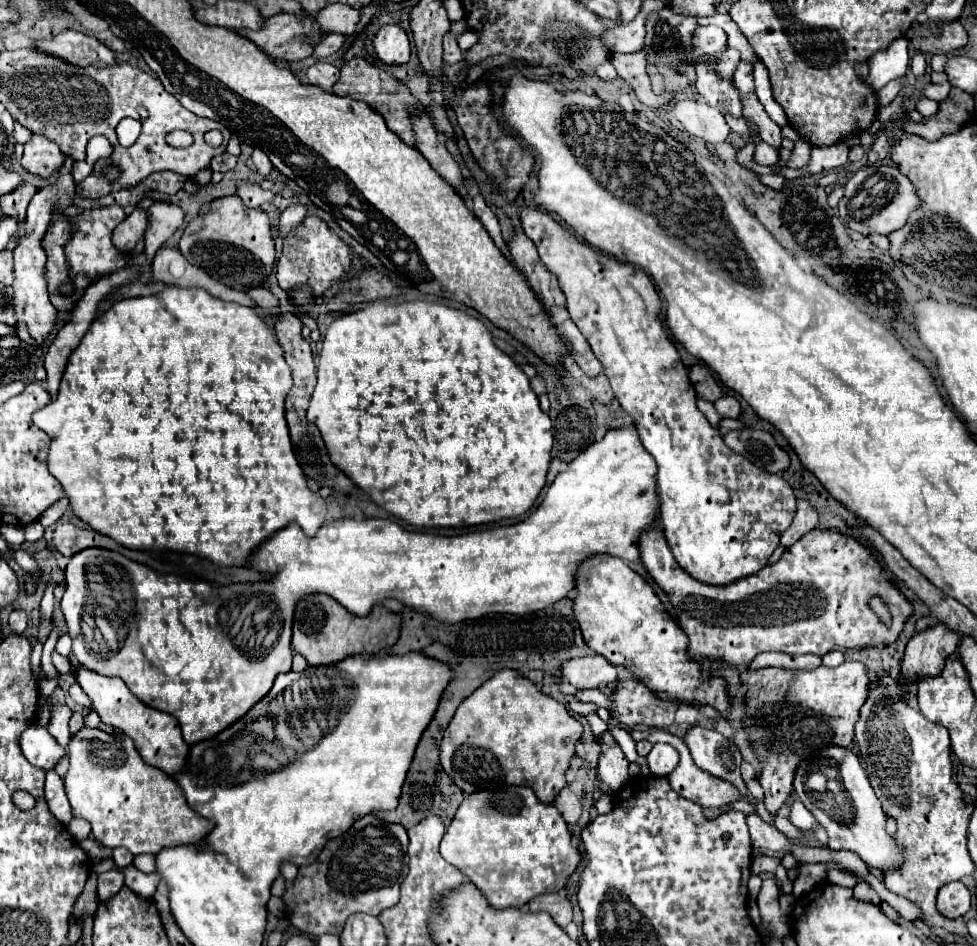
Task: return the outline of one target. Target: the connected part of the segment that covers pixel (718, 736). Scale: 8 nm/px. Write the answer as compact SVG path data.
M690 727L686 737L684 737L686 747L692 753L694 763L720 779L730 781L736 789L740 789L742 799L736 803L730 804L730 809L740 811L745 815L751 814L752 803L748 797L748 789L740 777L740 751L734 745L734 741L726 739L722 733L718 733L716 729L708 729L708 727Z

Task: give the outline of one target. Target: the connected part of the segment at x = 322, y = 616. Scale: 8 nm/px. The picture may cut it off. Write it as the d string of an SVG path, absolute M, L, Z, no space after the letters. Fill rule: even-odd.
M314 593L296 603L292 625L292 649L306 657L308 665L328 665L350 655L374 655L380 647L390 647L400 637L400 617L384 605L374 605L368 617L352 615L336 599Z

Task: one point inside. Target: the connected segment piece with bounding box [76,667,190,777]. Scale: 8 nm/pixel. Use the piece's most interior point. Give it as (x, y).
(157, 736)

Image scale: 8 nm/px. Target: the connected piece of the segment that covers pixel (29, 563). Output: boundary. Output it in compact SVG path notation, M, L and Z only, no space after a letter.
M14 551L14 557L16 557L16 561L18 561L24 569L28 569L30 575L34 575L34 577L38 579L38 573L36 573L36 561L32 559L30 553L26 553L26 551Z

